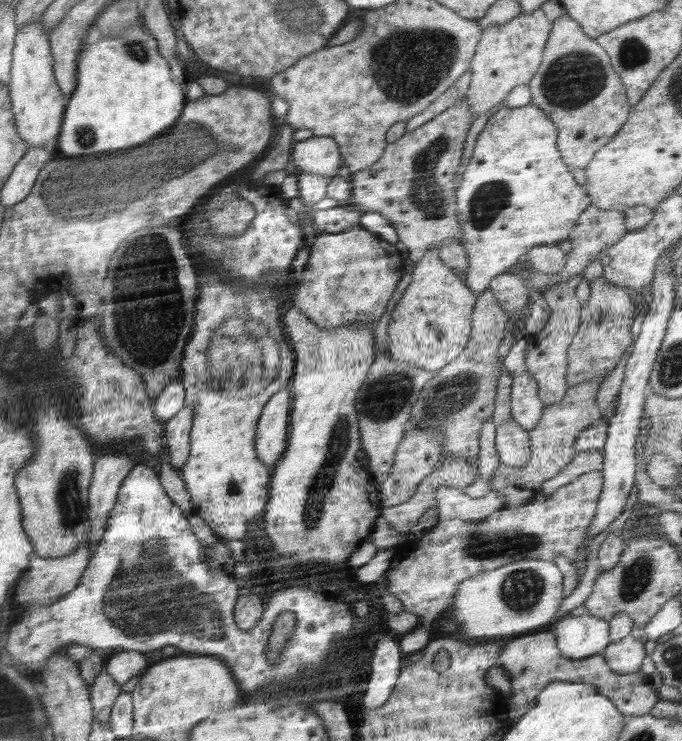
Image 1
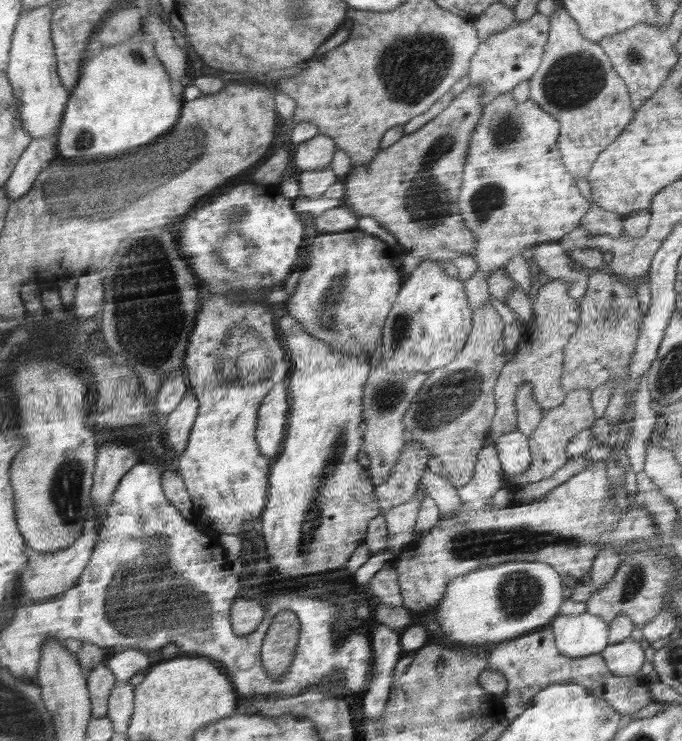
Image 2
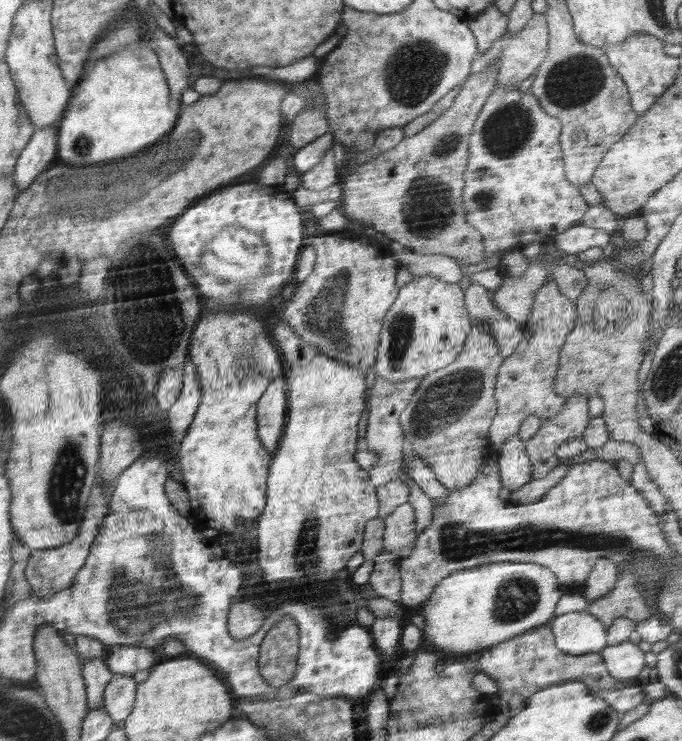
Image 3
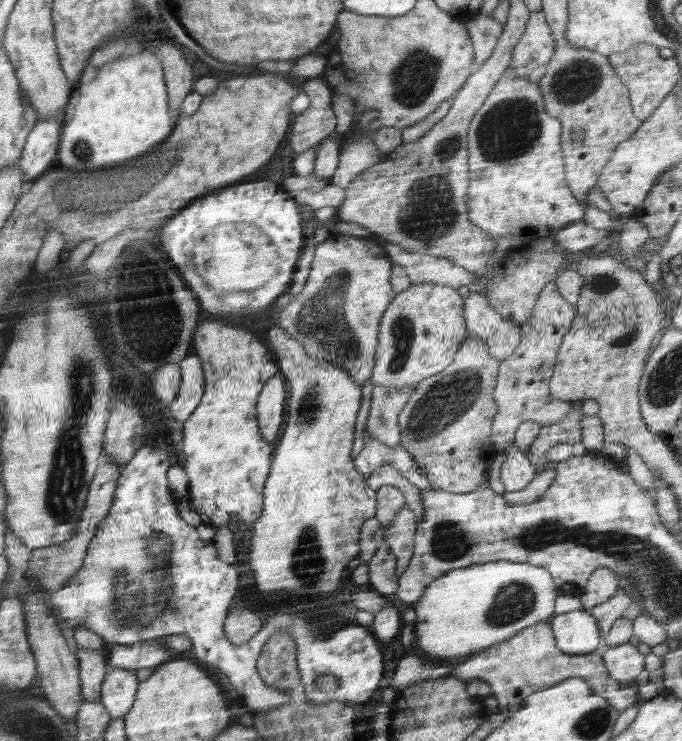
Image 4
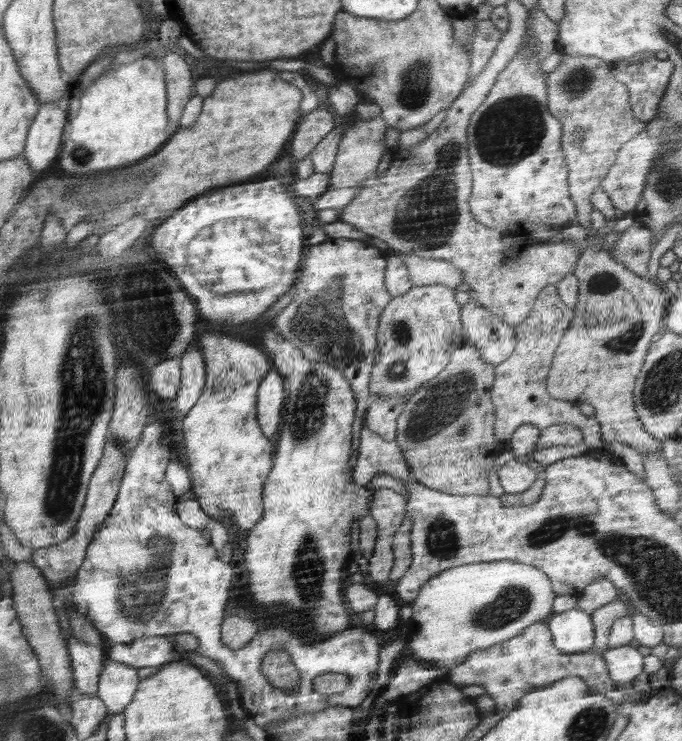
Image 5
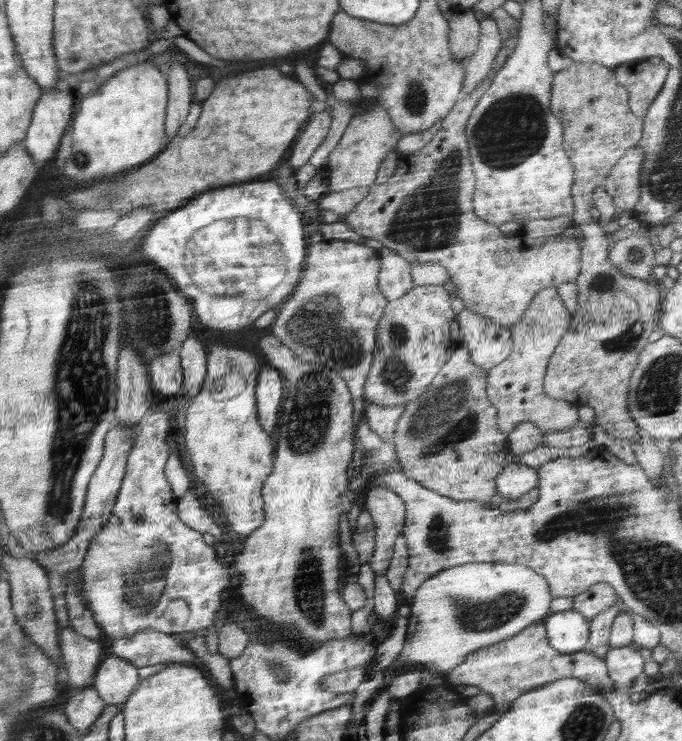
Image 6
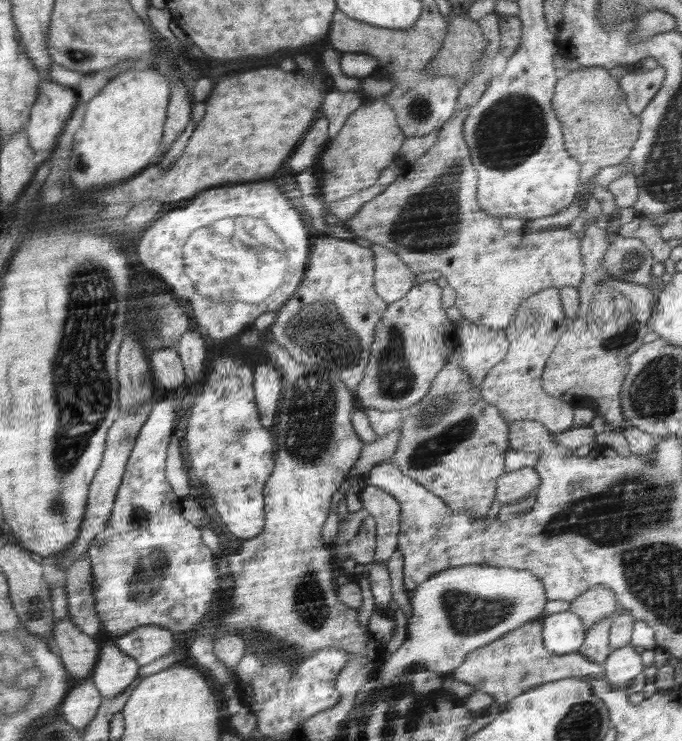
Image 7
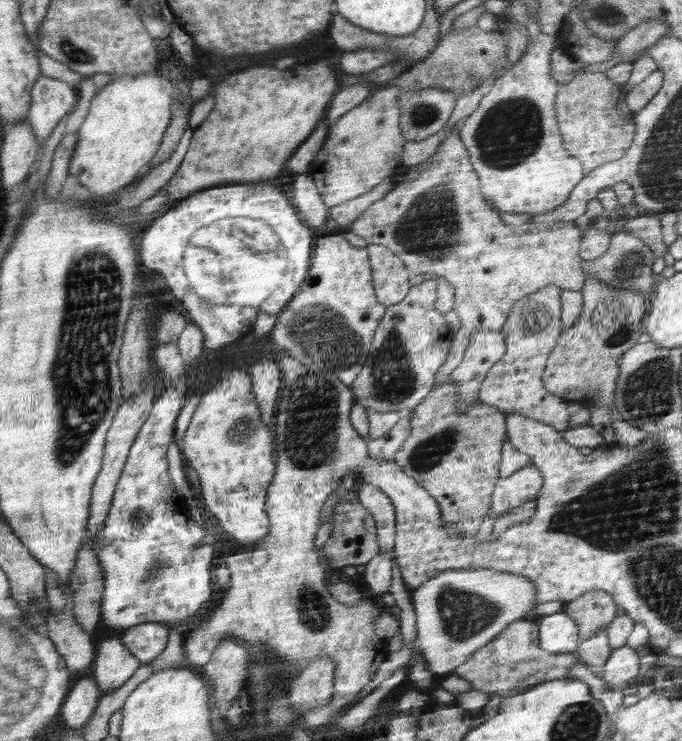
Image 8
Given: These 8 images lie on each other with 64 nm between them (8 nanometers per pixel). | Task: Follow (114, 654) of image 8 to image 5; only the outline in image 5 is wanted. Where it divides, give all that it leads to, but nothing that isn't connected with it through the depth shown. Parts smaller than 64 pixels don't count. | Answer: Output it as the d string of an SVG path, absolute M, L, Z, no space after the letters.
M107 660L99 676L96 696L106 705L108 714L123 713L134 700L140 680L137 668Z

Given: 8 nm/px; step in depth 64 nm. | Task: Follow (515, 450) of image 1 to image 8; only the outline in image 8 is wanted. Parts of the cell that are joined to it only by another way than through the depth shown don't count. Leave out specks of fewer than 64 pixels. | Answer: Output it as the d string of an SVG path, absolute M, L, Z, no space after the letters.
M526 465L507 476L499 478L495 494L492 494L491 511L495 520L507 510L536 500L544 486L544 474L534 465Z

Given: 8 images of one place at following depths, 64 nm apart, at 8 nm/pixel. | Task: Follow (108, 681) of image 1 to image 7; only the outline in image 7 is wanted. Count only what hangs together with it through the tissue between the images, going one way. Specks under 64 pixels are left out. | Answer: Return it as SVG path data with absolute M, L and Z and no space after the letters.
M72 615L55 622L52 639L56 650L62 654L69 670L72 684L88 679L99 657L98 644L90 635L84 634L72 620Z

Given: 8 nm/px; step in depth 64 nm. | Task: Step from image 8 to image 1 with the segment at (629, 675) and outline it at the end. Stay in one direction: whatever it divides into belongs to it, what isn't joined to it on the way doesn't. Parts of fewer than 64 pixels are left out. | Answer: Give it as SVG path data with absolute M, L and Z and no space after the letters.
M632 635L625 636L618 642L611 643L601 653L613 671L620 674L636 672L646 658L644 645Z

